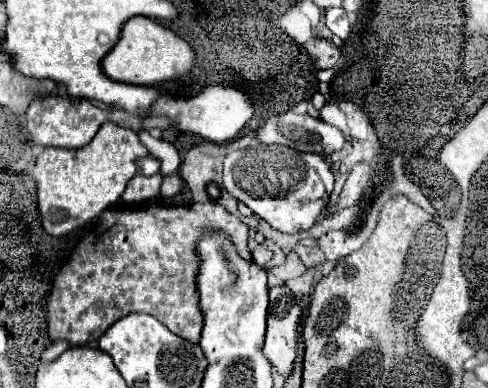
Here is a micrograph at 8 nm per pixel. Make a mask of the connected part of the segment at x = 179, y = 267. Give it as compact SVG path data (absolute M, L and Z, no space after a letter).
M214 201L194 203L190 207L160 207L150 205L144 209L106 209L98 219L98 227L94 233L86 235L74 249L70 261L60 269L54 279L52 293L48 297L48 333L50 339L66 339L72 347L98 341L98 337L120 317L142 311L154 315L162 325L166 325L174 335L198 343L202 331L202 313L198 309L198 291L196 291L196 273L198 259L194 253L194 245L200 233L206 227L220 229L228 237L232 237L238 253L244 259L252 259L246 241L248 227L228 213L222 205Z

